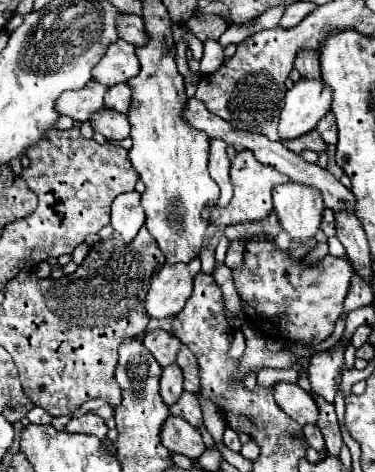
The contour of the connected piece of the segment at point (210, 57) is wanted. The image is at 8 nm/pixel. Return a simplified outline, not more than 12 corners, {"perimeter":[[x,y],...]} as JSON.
{"perimeter":[[203,42],[204,52],[199,73],[203,76],[217,70],[225,60],[221,44]]}

